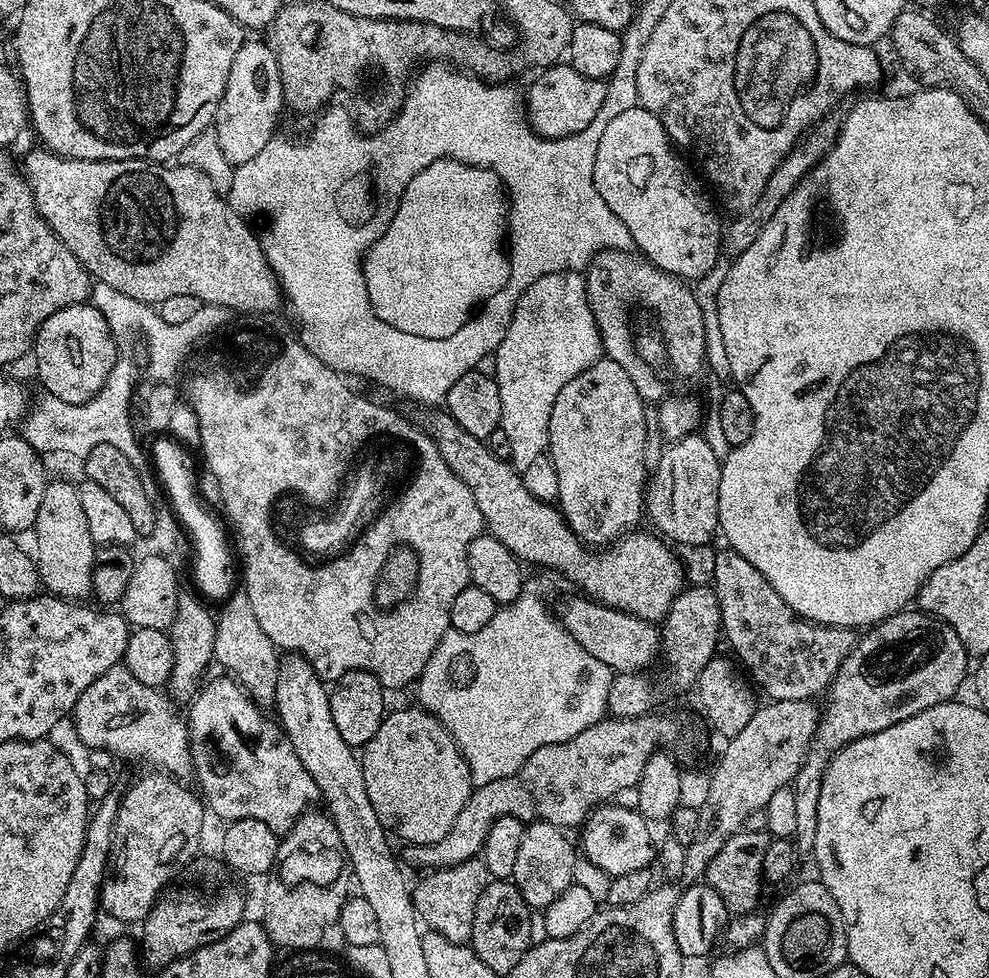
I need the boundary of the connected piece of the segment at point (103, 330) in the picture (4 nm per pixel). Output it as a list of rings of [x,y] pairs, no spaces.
[[[90,302],[66,306],[66,310],[58,310],[42,322],[34,337],[34,356],[36,352],[36,376],[40,379],[43,391],[54,398],[62,398],[62,402],[81,404],[92,400],[102,390],[110,370],[118,359],[116,353],[117,337],[110,330],[106,318]]]

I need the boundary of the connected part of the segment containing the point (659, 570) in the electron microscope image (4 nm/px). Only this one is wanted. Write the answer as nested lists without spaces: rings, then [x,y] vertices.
[[[432,410],[426,423],[426,431],[438,446],[442,458],[446,458],[446,466],[470,486],[470,494],[474,494],[474,502],[478,502],[478,510],[482,510],[484,527],[506,550],[513,552],[525,565],[541,564],[544,568],[553,568],[561,572],[572,584],[577,584],[579,591],[595,603],[605,604],[607,608],[616,608],[619,612],[629,612],[643,620],[663,621],[664,615],[670,610],[672,599],[685,587],[684,568],[680,560],[671,552],[673,549],[655,531],[640,532],[633,530],[624,533],[611,544],[593,550],[583,540],[578,539],[574,530],[564,521],[564,513],[555,503],[539,500],[526,490],[523,475],[513,468],[507,459],[495,456],[487,443],[474,438],[474,434],[466,434],[458,422],[454,422],[447,410]]]

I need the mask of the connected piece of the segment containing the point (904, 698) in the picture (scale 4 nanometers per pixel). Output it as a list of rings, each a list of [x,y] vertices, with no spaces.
[[[919,610],[895,612],[881,624],[872,625],[857,639],[856,645],[852,647],[850,654],[842,662],[838,674],[828,686],[826,693],[828,712],[826,708],[820,725],[816,727],[812,745],[809,746],[802,766],[790,785],[797,808],[796,824],[794,825],[797,857],[811,857],[816,851],[818,794],[822,790],[822,778],[832,757],[858,738],[886,730],[906,718],[914,718],[914,714],[918,714],[930,706],[949,703],[955,697],[952,695],[963,686],[964,675],[967,672],[969,675],[970,664],[968,668],[968,663],[970,663],[970,657],[966,646],[962,646],[962,638],[958,638],[958,634],[954,634],[951,626],[936,619],[935,616],[929,616],[927,612]]]

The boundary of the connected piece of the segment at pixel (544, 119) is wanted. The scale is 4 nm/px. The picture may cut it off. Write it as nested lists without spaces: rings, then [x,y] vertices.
[[[557,62],[541,72],[544,73],[529,86],[528,96],[526,92],[526,115],[532,129],[545,140],[566,138],[578,134],[578,130],[586,130],[606,100],[607,83],[578,74],[568,62]]]

